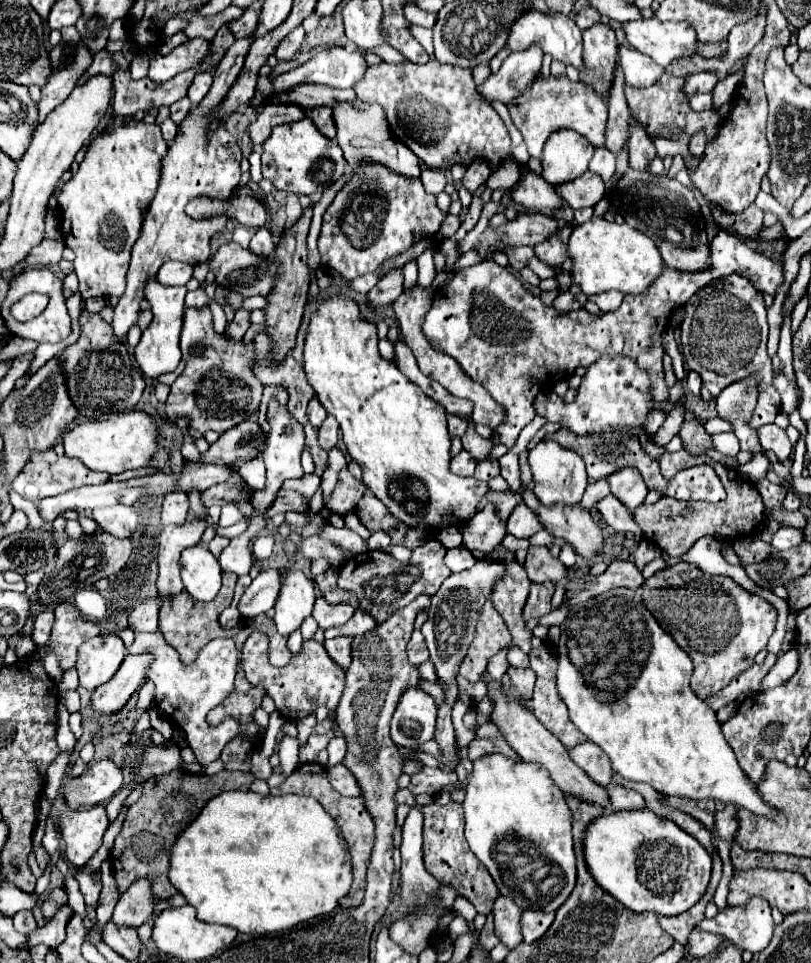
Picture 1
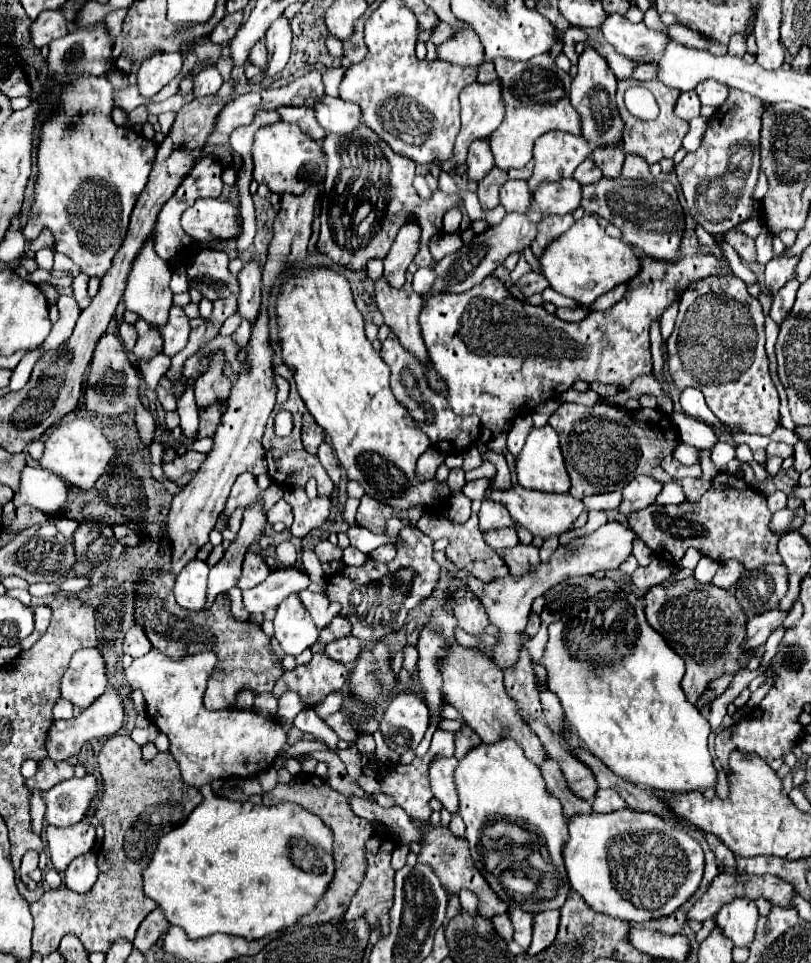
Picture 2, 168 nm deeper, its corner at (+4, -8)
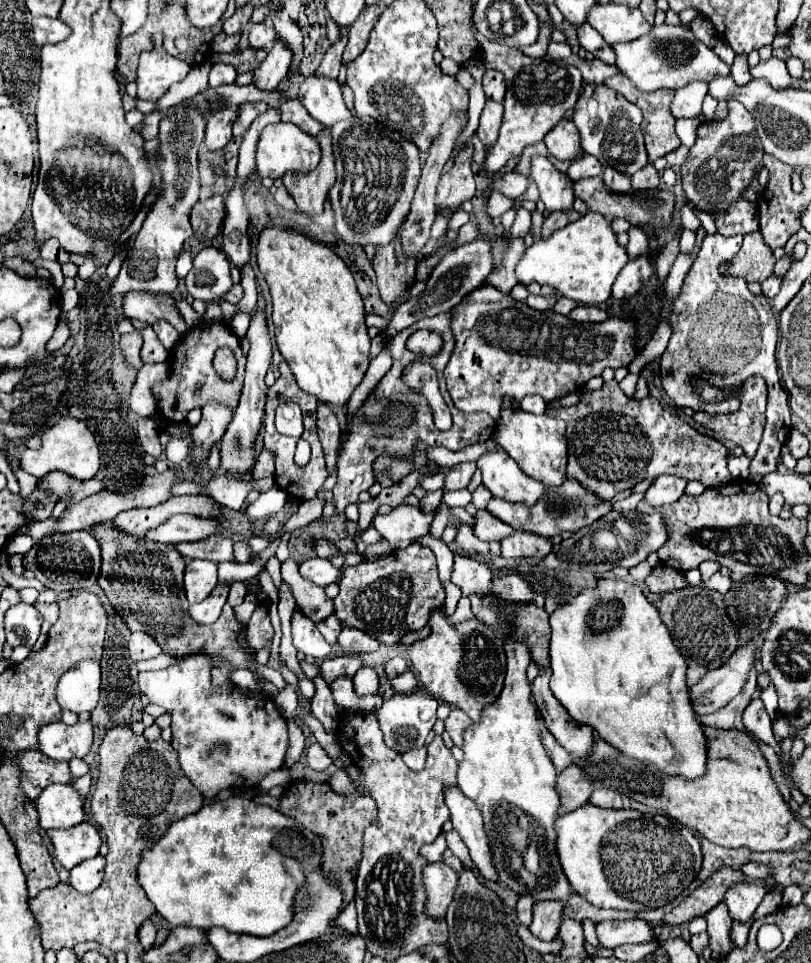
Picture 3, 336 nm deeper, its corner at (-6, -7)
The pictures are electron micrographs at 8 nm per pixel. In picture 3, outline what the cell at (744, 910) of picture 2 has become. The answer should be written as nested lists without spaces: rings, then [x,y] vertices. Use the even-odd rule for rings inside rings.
[[[742,883],[742,885],[736,885],[736,887],[726,891],[724,903],[726,903],[734,921],[746,923],[754,915],[756,907],[760,905],[764,895],[766,895],[766,889]]]

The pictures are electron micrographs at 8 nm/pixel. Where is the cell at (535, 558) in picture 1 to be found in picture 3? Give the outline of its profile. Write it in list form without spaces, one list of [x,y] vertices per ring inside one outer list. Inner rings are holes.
[[[514,531],[510,537],[502,539],[500,545],[504,559],[542,559],[552,551],[552,543],[546,537],[524,531]]]

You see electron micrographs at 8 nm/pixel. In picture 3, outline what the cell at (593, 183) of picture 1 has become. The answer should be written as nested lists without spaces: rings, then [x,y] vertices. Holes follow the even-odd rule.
[[[540,155],[532,157],[532,179],[538,185],[540,199],[546,205],[546,211],[568,211],[574,205],[574,181],[554,169],[554,165]]]

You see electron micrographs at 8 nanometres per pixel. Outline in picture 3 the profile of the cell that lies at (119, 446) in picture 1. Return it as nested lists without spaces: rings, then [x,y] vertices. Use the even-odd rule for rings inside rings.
[[[64,417],[60,423],[52,425],[42,433],[42,447],[38,451],[26,449],[20,453],[20,467],[28,471],[34,477],[42,477],[48,471],[60,469],[66,471],[78,479],[92,479],[98,469],[100,469],[100,449],[94,433],[86,427],[86,423],[74,419],[74,417]]]

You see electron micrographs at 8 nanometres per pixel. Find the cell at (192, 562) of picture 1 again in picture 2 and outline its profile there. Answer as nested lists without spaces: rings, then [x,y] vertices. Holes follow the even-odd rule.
[[[194,558],[182,572],[176,576],[174,596],[176,602],[186,610],[200,610],[206,602],[206,582],[208,582],[208,564]]]

